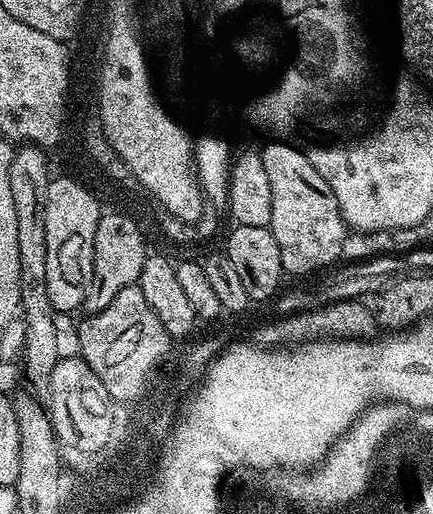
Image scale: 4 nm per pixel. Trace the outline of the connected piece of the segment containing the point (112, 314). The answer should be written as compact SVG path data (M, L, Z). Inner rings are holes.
M140 285L122 288L122 292L118 292L118 296L114 296L106 308L102 308L102 312L88 314L85 319L76 334L80 341L78 354L86 364L90 364L94 376L98 376L109 398L114 396L118 401L130 401L136 396L142 396L143 386L153 377L152 369L167 356L168 349L174 346L174 339L166 332L166 328L162 328L162 320L154 316L154 308L150 308L146 296L142 296Z

